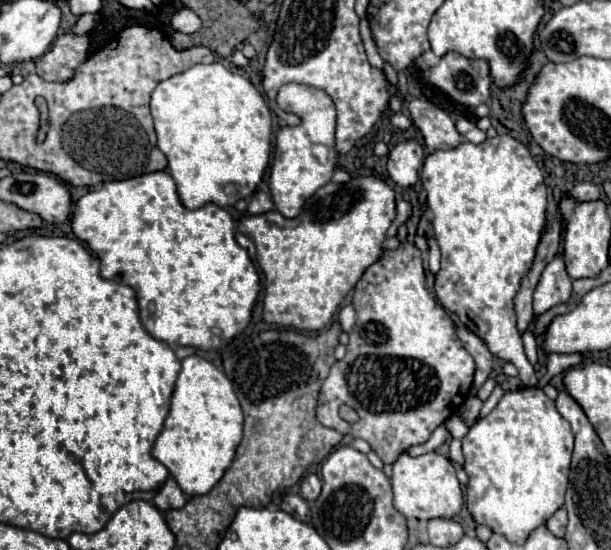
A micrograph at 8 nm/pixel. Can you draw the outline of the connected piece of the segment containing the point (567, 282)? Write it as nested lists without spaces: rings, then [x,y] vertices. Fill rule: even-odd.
[[[554,257],[546,265],[540,283],[534,291],[534,313],[540,315],[558,303],[568,303],[570,295],[572,295],[572,279],[566,273],[562,257]]]

